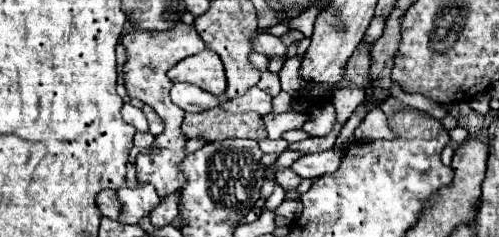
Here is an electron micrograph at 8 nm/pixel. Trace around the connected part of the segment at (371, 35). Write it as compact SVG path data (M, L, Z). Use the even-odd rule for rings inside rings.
M373 19L371 21L371 25L369 25L369 29L367 29L367 33L365 33L365 37L363 37L363 41L375 41L375 39L379 39L381 37L381 33L383 33L383 27L385 27L385 21L381 19Z

